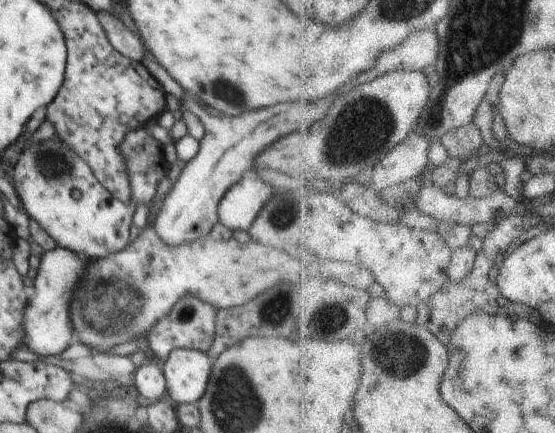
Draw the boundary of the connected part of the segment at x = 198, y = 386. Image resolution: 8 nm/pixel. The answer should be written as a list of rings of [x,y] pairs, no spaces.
[[[177,348],[160,364],[169,397],[178,404],[195,404],[205,393],[213,376],[214,360],[195,349]]]

